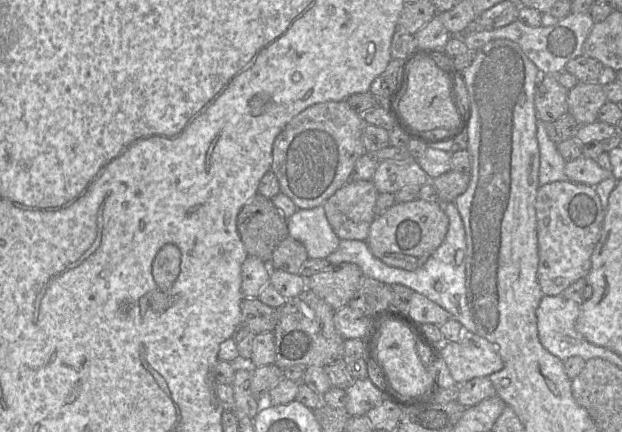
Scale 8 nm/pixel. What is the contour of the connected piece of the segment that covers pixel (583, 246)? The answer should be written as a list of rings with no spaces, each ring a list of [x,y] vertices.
[[[568,180],[540,186],[537,191],[535,210],[539,254],[538,282],[544,295],[562,295],[563,291],[577,280],[586,279],[591,269],[591,256],[601,237],[605,209],[595,187]]]

